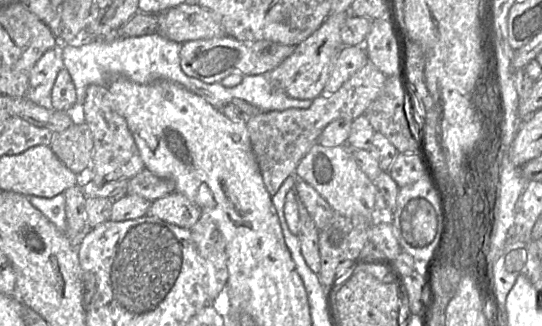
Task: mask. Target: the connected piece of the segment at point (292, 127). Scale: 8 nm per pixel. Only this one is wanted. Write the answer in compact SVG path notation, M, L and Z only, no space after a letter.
M368 61L345 81L338 91L318 96L307 109L262 112L248 118L246 126L252 150L270 196L275 195L286 178L295 173L301 159L317 143L329 123L339 118L353 121L365 113L382 92L386 78L384 73Z

